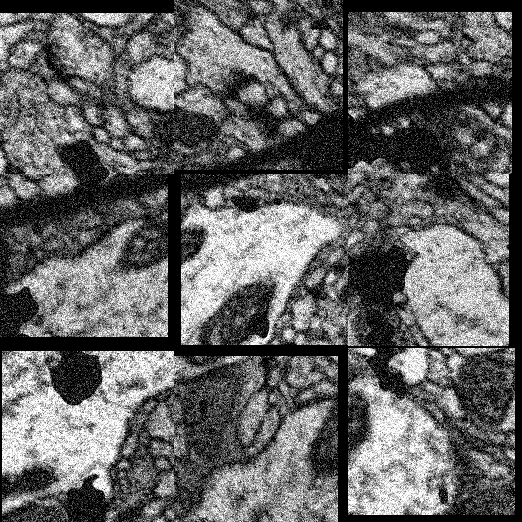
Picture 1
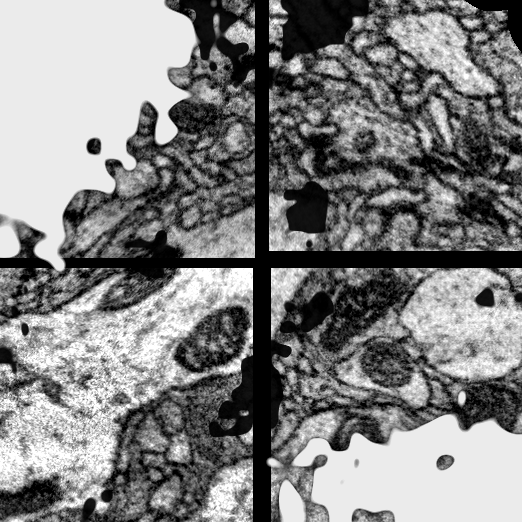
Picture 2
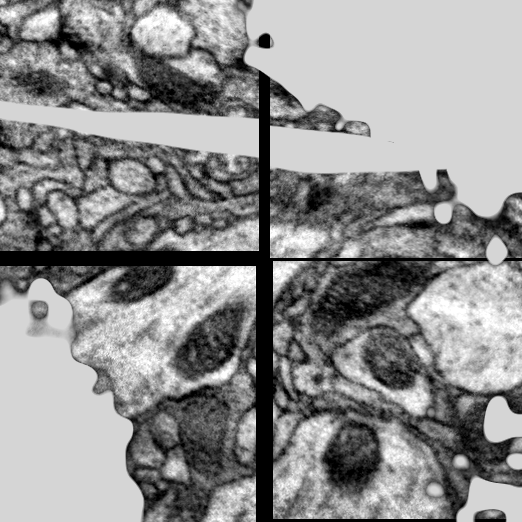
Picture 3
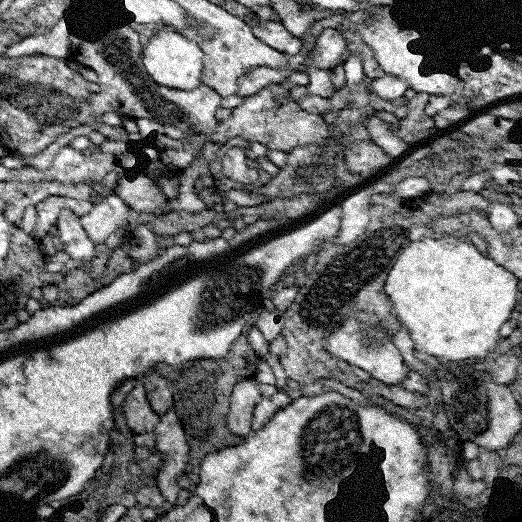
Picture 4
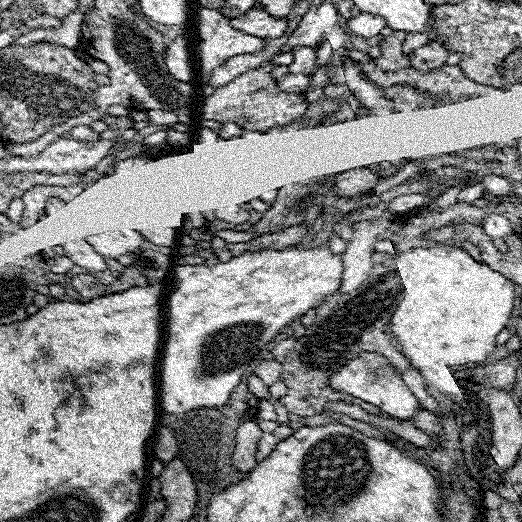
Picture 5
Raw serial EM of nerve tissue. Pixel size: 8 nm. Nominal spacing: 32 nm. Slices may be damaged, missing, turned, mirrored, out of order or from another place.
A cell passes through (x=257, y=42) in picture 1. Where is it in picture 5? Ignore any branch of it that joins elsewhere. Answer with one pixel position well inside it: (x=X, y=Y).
(x=257, y=21)

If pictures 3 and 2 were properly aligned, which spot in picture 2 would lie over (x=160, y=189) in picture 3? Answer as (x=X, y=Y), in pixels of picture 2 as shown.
(x=164, y=185)

